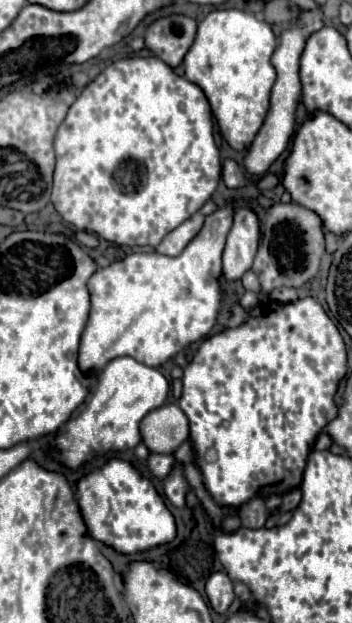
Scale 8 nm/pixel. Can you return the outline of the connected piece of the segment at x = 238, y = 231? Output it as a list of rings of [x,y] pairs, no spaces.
[[[238,205],[234,213],[234,225],[228,233],[224,257],[222,257],[222,273],[226,281],[240,279],[254,261],[260,239],[260,221],[258,215],[248,205]]]

